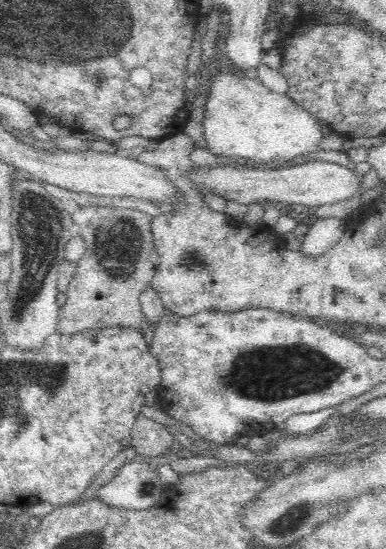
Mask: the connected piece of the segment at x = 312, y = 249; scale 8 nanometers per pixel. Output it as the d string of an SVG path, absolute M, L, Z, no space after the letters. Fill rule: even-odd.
M334 217L320 219L312 225L307 233L299 234L303 244L299 252L310 257L320 257L322 253L326 253L339 242L345 229L345 220Z

